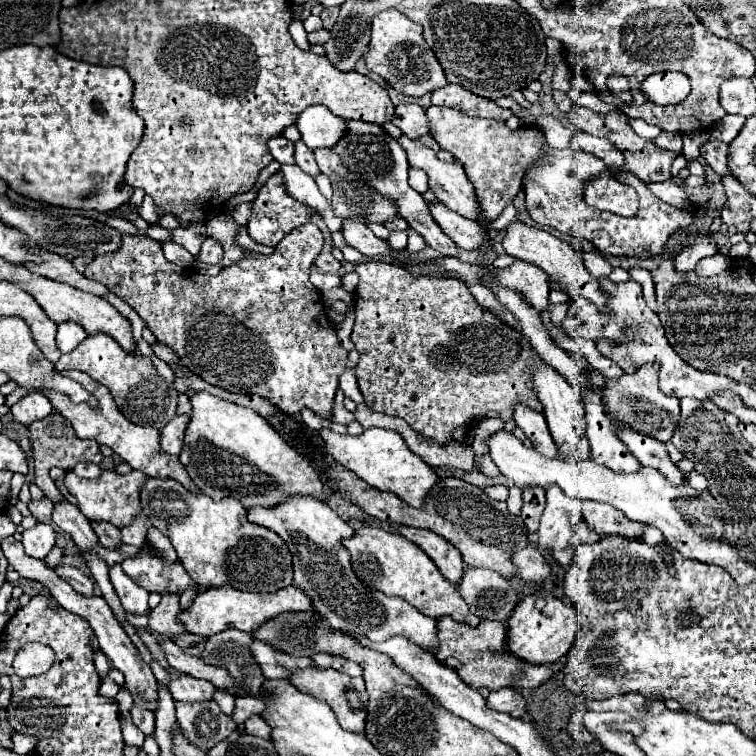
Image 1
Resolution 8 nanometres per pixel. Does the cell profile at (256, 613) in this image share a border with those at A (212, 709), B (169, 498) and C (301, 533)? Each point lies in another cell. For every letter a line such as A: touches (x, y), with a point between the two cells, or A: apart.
A: apart
B: touches (247, 590)
C: touches (307, 595)

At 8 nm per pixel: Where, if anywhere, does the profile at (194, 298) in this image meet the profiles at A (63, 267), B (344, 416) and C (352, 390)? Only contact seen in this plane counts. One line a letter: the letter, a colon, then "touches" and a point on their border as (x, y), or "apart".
A: touches (97, 281)
B: touches (333, 404)
C: touches (338, 378)

